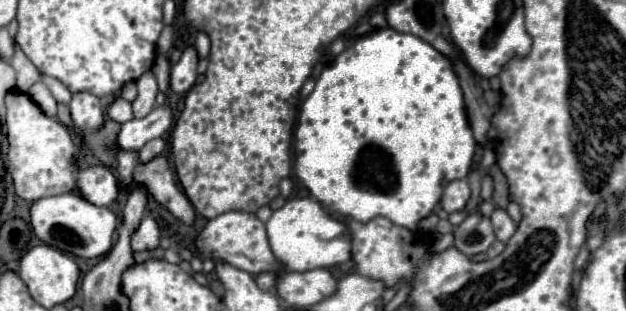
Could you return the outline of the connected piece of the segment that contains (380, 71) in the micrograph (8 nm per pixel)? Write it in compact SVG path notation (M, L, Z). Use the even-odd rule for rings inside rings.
M377 28L377 30L361 36L353 46L345 48L335 58L333 64L323 68L323 72L315 84L315 90L307 96L307 100L301 106L297 122L299 124L297 124L297 130L294 133L297 180L309 190L309 194L313 198L317 198L321 204L325 204L325 208L335 210L337 214L353 218L357 222L369 222L371 218L383 216L383 218L389 218L397 226L415 230L417 224L423 218L427 218L433 212L433 208L437 206L445 184L449 184L451 180L467 178L467 174L471 170L473 154L475 154L475 138L473 138L473 132L471 132L471 126L467 120L465 100L463 100L461 86L459 86L459 78L453 70L453 62L447 60L447 56L443 56L441 52L435 52L435 48L431 48L431 44L427 44L423 38L419 38L415 34L395 32L393 28Z

